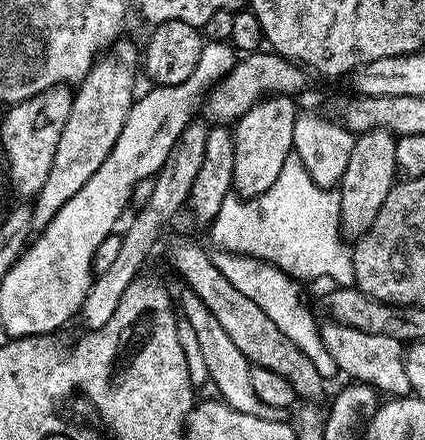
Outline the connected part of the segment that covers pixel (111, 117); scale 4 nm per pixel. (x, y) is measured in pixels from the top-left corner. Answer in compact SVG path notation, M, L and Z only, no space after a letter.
M124 41L115 43L114 49L108 52L113 54L105 53L97 57L90 72L75 87L70 120L66 120L66 128L62 128L62 136L58 136L58 148L54 152L54 164L50 164L50 176L46 176L46 184L35 194L31 203L33 231L43 230L50 220L54 220L58 208L62 208L62 204L66 204L66 200L70 200L70 196L74 196L74 192L78 192L82 184L86 184L86 180L90 180L90 176L102 168L106 156L110 156L114 144L118 144L122 124L126 124L126 116L134 101L134 70L138 68L138 46Z

